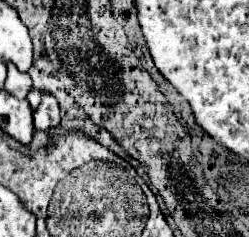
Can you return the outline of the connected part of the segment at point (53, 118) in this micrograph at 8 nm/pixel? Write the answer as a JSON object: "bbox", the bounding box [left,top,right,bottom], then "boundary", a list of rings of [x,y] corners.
{"bbox":[34,92,60,130],"boundary":[[[42,92],[42,100],[38,104],[38,108],[34,110],[34,126],[38,130],[46,130],[50,126],[58,126],[60,124],[60,110],[58,110],[58,102],[52,94]]]}

